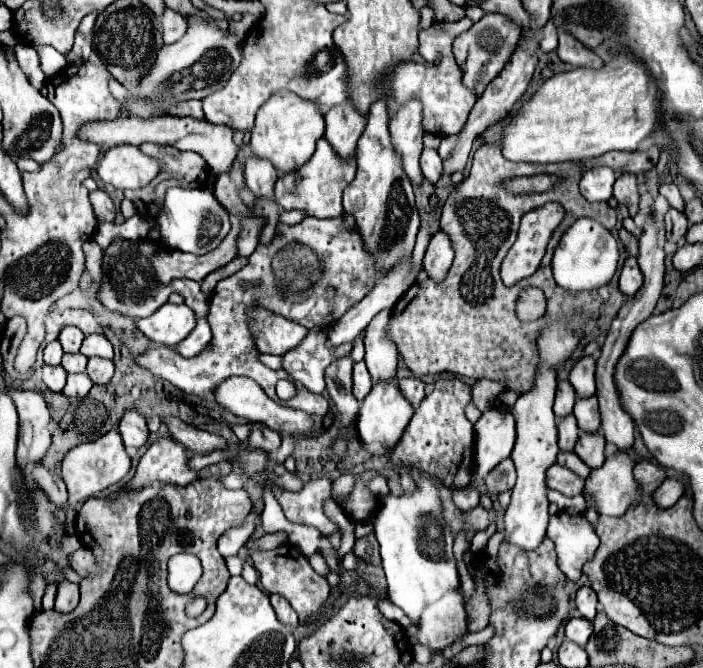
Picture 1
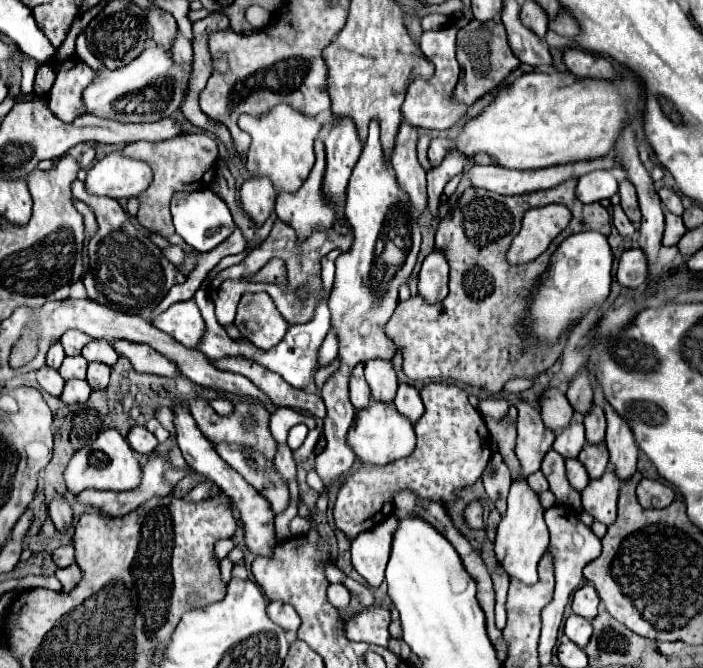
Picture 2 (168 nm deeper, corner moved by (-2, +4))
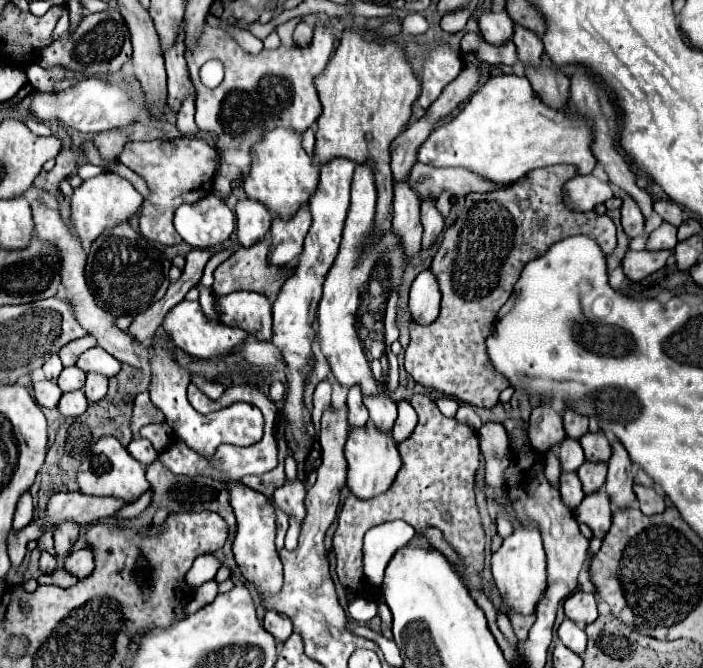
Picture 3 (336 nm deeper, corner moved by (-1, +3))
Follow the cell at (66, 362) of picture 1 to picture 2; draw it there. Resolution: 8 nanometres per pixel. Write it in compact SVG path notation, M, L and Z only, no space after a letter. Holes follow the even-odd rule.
M66 356L62 366L60 366L60 374L64 380L72 380L72 378L86 378L86 366L88 362L84 360L84 356Z

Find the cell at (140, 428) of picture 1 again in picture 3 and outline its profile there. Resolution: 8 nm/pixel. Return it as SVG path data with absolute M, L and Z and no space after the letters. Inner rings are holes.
M143 437L133 439L127 449L129 449L129 453L131 453L139 463L143 463L143 465L151 465L151 463L157 459L157 451L155 451L153 445L151 445L147 439L143 439Z

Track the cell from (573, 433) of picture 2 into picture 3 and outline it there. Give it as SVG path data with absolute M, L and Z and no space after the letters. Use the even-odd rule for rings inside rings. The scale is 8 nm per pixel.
M567 437L559 447L561 447L561 453L559 453L561 471L571 473L571 471L577 471L585 463L585 455L583 455L583 449L581 449L579 441Z

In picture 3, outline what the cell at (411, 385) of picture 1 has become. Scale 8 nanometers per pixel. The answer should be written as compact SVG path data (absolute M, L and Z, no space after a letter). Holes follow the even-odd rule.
M399 401L397 407L399 407L399 417L397 417L395 425L393 425L391 435L395 437L395 443L401 443L413 433L415 425L417 425L417 417L413 413L413 407L407 401Z

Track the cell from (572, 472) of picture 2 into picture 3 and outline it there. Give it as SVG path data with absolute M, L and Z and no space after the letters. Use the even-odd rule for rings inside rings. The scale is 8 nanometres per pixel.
M561 473L559 477L559 491L561 491L561 499L569 509L577 509L579 503L583 501L583 489L579 483L577 473Z

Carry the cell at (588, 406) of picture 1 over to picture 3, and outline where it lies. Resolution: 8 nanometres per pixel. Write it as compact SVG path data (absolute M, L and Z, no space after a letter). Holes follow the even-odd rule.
M603 431L599 433L587 433L581 437L581 447L585 451L585 459L587 461L593 461L593 463L599 463L599 461L609 461L611 457L611 445L607 441L607 437L603 435Z

